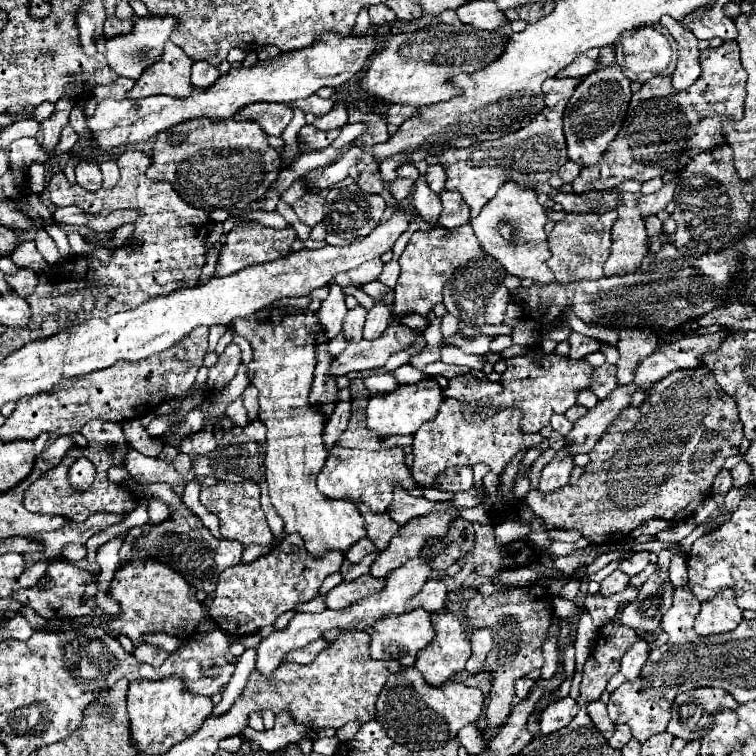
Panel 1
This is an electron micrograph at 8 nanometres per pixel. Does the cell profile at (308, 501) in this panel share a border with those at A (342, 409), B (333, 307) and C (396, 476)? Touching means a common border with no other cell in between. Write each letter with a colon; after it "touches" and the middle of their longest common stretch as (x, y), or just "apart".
A: touches (322, 438)
B: touches (319, 321)
C: touches (323, 493)

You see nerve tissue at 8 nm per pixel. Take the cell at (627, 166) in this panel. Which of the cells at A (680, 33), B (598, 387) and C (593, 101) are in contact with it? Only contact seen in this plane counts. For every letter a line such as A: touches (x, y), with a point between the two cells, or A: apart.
A: touches (696, 78)
B: apart
C: touches (614, 136)

